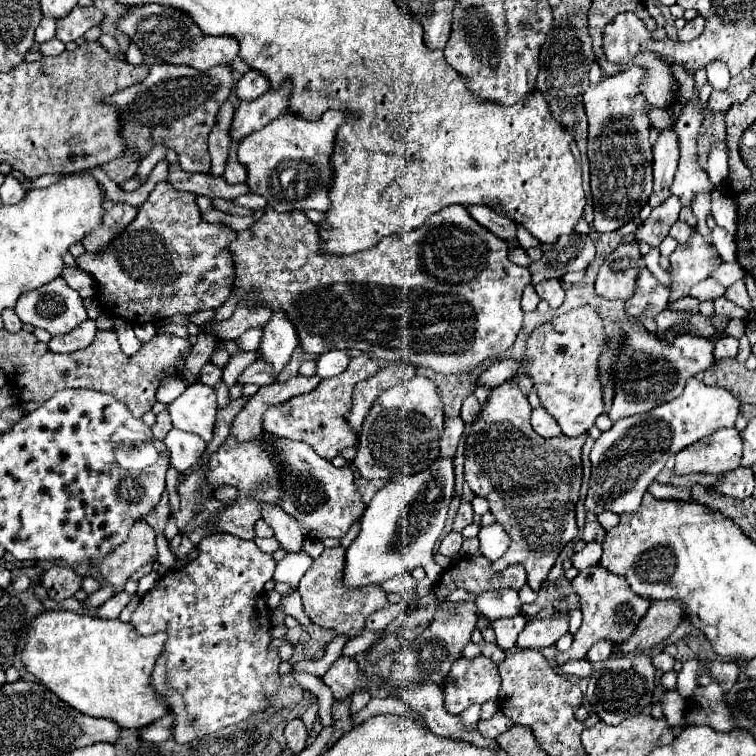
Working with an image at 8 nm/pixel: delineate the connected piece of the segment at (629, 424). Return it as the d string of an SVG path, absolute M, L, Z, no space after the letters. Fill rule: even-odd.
M693 377L687 381L685 391L677 399L655 407L649 413L615 421L591 449L591 481L585 511L595 515L603 511L613 511L617 515L637 511L643 493L655 481L671 455L699 439L705 439L717 429L733 427L737 415L739 399L735 399L735 395L723 387L709 387L701 379Z

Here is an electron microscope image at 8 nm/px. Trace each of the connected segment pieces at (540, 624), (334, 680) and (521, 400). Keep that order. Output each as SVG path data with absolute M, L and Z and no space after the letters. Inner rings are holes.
M567 611L557 613L555 617L547 619L529 619L525 629L519 633L517 647L519 649L541 649L557 643L569 629L569 615Z
M339 657L329 671L323 675L323 683L333 691L335 699L345 699L359 689L367 689L367 679L359 671L357 661L353 657Z
M515 379L495 387L483 411L473 421L471 429L465 435L465 481L471 491L489 501L489 509L495 515L495 521L505 527L511 535L511 547L507 553L493 563L495 571L503 571L513 563L521 563L527 571L527 585L533 591L539 591L547 579L547 573L555 565L561 549L579 535L575 523L575 503L581 487L581 445L585 439L567 439L565 435L555 439L543 439L531 429L529 423L531 405Z

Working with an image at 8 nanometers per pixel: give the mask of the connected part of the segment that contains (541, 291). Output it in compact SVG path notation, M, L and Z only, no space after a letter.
M549 279L547 283L539 283L539 285L535 285L535 291L537 291L537 295L541 297L541 299L545 299L547 303L549 303L549 307L553 307L553 309L557 309L561 303L563 303L563 287L561 287L561 281L557 279Z

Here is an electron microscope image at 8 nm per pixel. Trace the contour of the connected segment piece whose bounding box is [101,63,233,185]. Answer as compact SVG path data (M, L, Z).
M167 63L153 65L147 79L103 99L103 103L117 109L119 133L125 139L125 151L123 157L101 165L101 169L117 185L121 185L135 175L141 159L153 149L153 145L161 143L177 153L183 171L209 173L211 157L207 151L207 137L215 123L215 115L229 97L231 89L231 67L211 67L207 71L197 71L193 67L175 67Z

